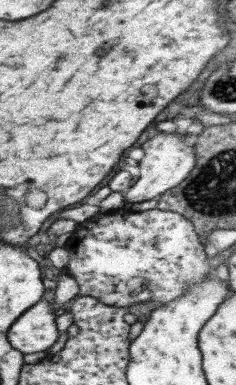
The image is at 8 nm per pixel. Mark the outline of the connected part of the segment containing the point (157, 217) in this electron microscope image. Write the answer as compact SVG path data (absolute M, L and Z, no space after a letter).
M154 209L128 214L96 213L78 223L65 248L69 250L69 263L65 272L78 281L80 297L92 297L110 306L132 306L146 300L172 302L180 298L188 286L202 282L211 272L206 254L193 229L193 224L177 212Z

